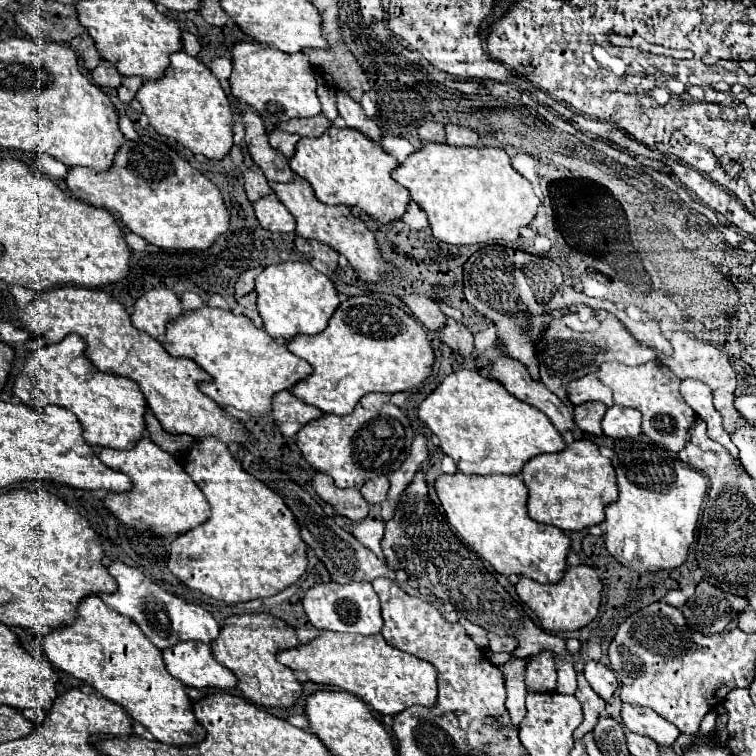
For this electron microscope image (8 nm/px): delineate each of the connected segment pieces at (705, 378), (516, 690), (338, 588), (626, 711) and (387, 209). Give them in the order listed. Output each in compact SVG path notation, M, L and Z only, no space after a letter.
M673 331L669 335L669 343L673 347L673 353L671 355L659 353L657 361L667 365L679 377L693 377L693 379L703 381L705 385L709 385L711 391L713 391L713 405L723 417L723 427L727 431L731 431L735 427L739 411L733 407L733 399L735 399L733 393L735 393L735 387L737 387L737 379L735 379L735 371L731 367L729 357L723 351L719 351L715 345L711 345L707 341L699 341L691 335L687 335L685 331Z
M511 659L509 663L501 665L501 671L505 675L506 701L505 707L509 711L511 723L515 727L521 725L521 721L527 715L525 699L527 691L525 691L525 683L523 683L523 659Z
M321 583L311 587L303 597L303 609L317 629L341 631L341 633L359 633L359 635L373 635L379 633L383 627L379 595L375 593L371 583Z
M623 705L621 717L623 717L623 725L629 731L647 735L661 747L671 747L675 743L675 739L679 737L679 729L673 723L667 723L659 713L647 709L647 707Z
M331 125L321 137L299 139L289 165L295 175L313 185L315 195L323 203L355 205L379 223L401 219L405 205L409 203L407 189L391 179L391 171L397 167L397 161L387 155L381 145L373 143L361 131L351 127L341 129Z

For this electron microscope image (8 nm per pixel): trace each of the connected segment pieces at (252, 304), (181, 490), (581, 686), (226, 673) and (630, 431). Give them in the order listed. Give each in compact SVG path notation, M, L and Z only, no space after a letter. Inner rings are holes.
M253 291L249 295L245 295L245 297L241 297L237 303L243 305L243 309L245 309L243 313L255 323L255 327L263 327L263 319L261 319L261 315L257 311L257 295Z
M149 437L139 439L137 445L127 451L103 447L97 451L97 457L107 467L123 471L133 483L133 487L125 493L107 493L103 497L103 505L127 527L153 531L157 535L179 535L207 521L209 505L203 497L203 491L183 471L175 457L157 447Z
M577 673L577 693L575 693L575 697L577 697L579 703L583 705L583 715L585 715L583 723L581 723L581 725L575 729L575 733L573 733L573 737L579 739L581 733L587 733L587 731L591 731L591 729L595 727L599 715L601 715L603 709L605 709L605 701L589 687L587 679L585 679L581 673Z
M181 641L179 645L161 651L167 671L189 687L215 687L229 689L237 685L237 677L231 669L219 665L209 651L207 643Z
M613 405L605 413L601 421L601 429L607 437L613 437L613 439L637 437L641 433L641 411Z

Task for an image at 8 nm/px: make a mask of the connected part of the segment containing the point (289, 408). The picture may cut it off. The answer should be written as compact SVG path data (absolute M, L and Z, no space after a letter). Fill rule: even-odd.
M289 391L275 393L271 407L273 407L275 427L279 429L281 435L287 435L287 437L293 437L305 423L323 415L323 411L299 401Z

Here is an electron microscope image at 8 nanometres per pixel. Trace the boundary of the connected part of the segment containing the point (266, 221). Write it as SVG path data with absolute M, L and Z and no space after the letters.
M275 193L261 197L259 201L253 203L255 207L255 215L261 223L263 229L267 231L281 231L281 233L289 233L295 231L295 219L293 215L287 211L287 207L277 199Z

